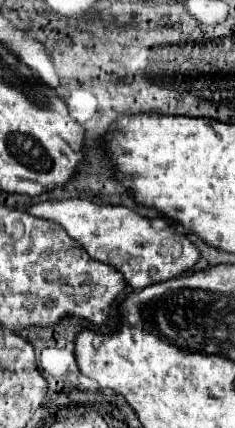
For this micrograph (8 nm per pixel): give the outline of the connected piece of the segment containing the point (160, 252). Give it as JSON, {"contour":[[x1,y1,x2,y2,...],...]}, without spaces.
{"contour":[[49,199,27,205,23,207,23,211,37,219,51,221,63,227,67,235,89,253,91,259,113,265,133,289,143,289,147,285,173,279,193,267,199,259,197,247,185,237,185,233,181,233,181,229,175,231,167,227,157,231,151,227,147,217,141,217,127,207,97,205,89,199]]}

